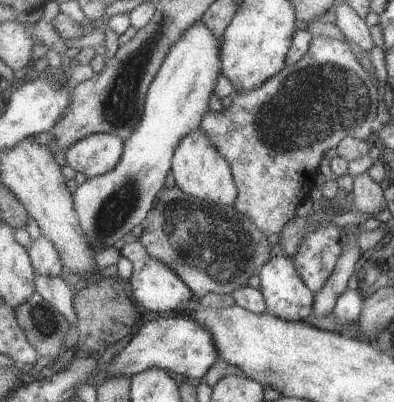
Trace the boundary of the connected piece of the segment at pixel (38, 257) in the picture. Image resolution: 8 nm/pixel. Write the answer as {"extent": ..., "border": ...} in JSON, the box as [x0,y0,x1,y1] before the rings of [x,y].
{"extent":[27,234,64,277],"border":[[[40,234],[37,240],[31,242],[27,252],[36,275],[59,277],[62,274],[64,268],[61,265],[57,249],[53,247],[53,244],[44,235]]]}

